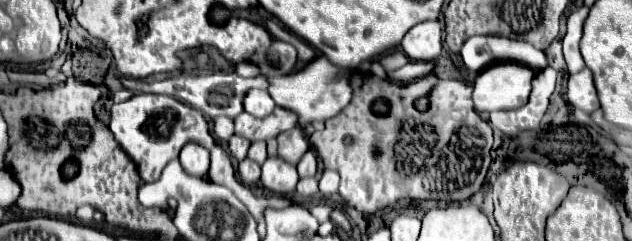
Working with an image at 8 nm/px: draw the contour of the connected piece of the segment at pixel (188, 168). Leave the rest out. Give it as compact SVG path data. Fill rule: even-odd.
M188 143L180 151L180 165L188 175L204 179L210 167L210 153L198 143Z

